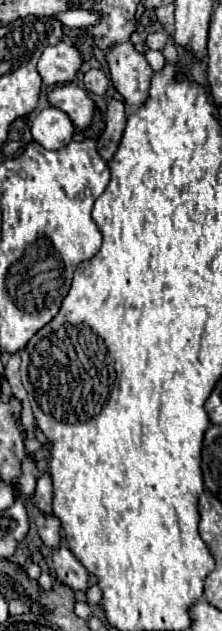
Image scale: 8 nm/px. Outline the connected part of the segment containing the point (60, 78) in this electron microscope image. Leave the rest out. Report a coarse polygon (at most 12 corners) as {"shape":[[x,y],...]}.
{"shape":[[68,42],[48,46],[38,62],[44,86],[76,78],[80,52]]}

